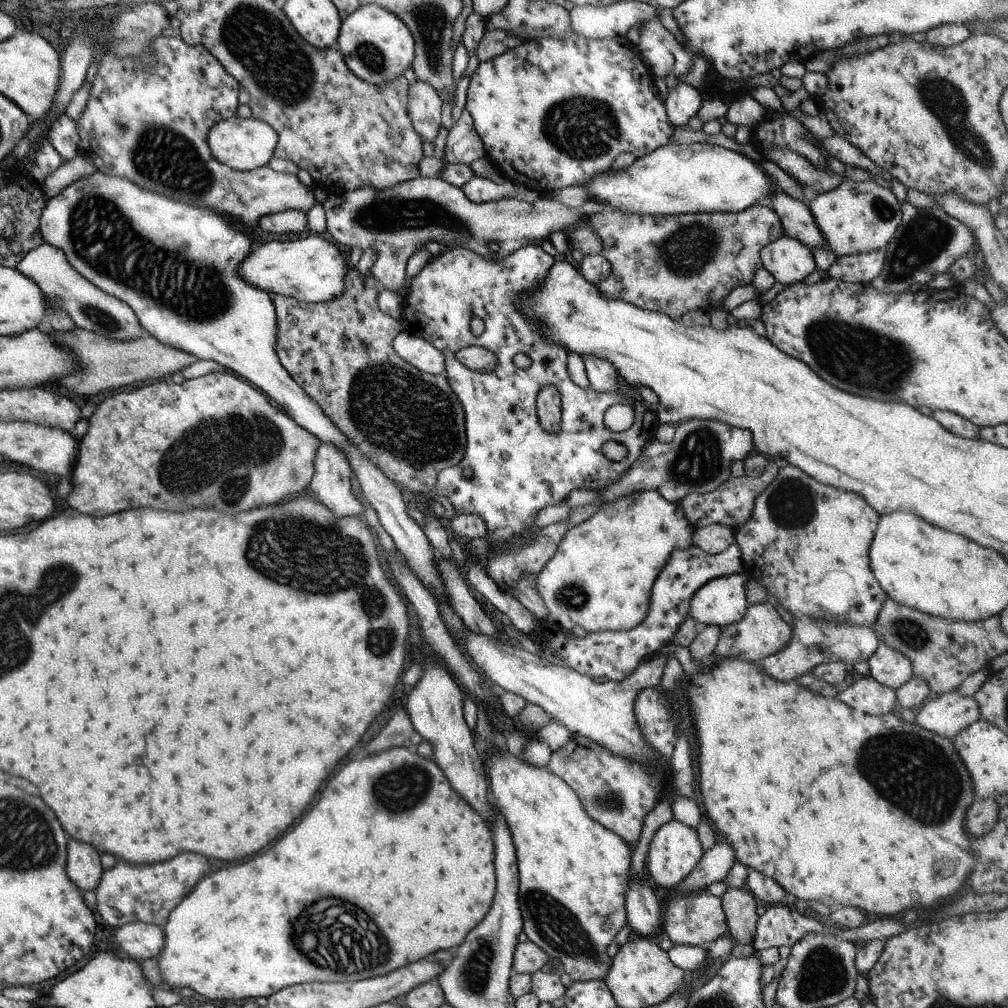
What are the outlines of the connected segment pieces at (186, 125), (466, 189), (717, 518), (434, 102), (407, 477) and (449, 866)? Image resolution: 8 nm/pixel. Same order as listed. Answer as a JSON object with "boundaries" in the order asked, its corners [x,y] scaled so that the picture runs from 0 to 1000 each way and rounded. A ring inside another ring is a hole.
{"boundaries":[[[[173,34],[167,37],[161,37],[158,35],[154,37],[147,46],[149,58],[153,61],[153,64],[149,68],[145,68],[145,63],[140,59],[134,57],[118,57],[116,58],[110,51],[106,51],[104,54],[99,54],[96,70],[91,80],[91,84],[88,90],[84,107],[80,110],[75,120],[76,131],[78,131],[78,137],[80,137],[80,146],[84,146],[84,151],[78,151],[80,155],[86,156],[93,165],[96,167],[96,171],[110,175],[110,176],[122,176],[129,179],[132,183],[147,188],[148,190],[195,204],[198,207],[209,207],[216,213],[225,213],[230,216],[232,220],[235,220],[239,225],[251,226],[256,222],[256,218],[261,213],[267,211],[281,210],[284,208],[297,208],[304,211],[307,206],[313,202],[313,198],[310,193],[310,188],[307,188],[304,185],[301,185],[294,174],[285,172],[274,172],[267,166],[255,166],[246,170],[231,169],[216,159],[209,156],[207,146],[204,142],[204,133],[214,121],[234,115],[235,107],[235,91],[237,91],[236,81],[229,75],[226,74],[217,61],[209,56],[208,52],[205,52],[204,48],[199,45],[189,46],[177,35]]],[[[472,174],[467,176],[456,188],[471,202],[503,195],[529,202],[537,192],[531,188],[519,185],[519,183],[510,183],[507,179],[502,179],[499,183],[493,184]]],[[[762,460],[753,472],[724,472],[711,484],[700,489],[682,489],[672,496],[671,502],[677,506],[680,516],[689,525],[704,520],[716,520],[729,526],[743,514],[749,493],[769,474],[770,468],[769,460]]],[[[419,79],[405,81],[403,110],[408,125],[418,139],[430,141],[438,121],[438,99],[433,89]]],[[[346,265],[341,274],[340,288],[336,294],[317,301],[304,301],[296,299],[291,295],[282,295],[281,293],[271,293],[270,301],[272,311],[274,312],[274,352],[278,357],[279,363],[285,368],[287,375],[296,381],[301,389],[320,408],[321,412],[332,422],[335,428],[338,428],[352,441],[364,456],[368,457],[375,465],[381,469],[386,476],[389,476],[394,482],[404,484],[410,490],[422,490],[430,486],[432,482],[434,469],[438,465],[451,462],[458,454],[462,443],[462,431],[460,425],[460,409],[453,393],[444,382],[440,371],[429,372],[418,369],[409,364],[405,359],[394,353],[390,347],[389,337],[398,328],[396,326],[397,318],[380,312],[373,301],[373,294],[377,285],[367,274],[360,277],[353,269],[352,265]]],[[[390,742],[384,746],[362,750],[358,754],[348,754],[342,760],[338,760],[338,764],[324,774],[322,782],[316,788],[314,798],[311,798],[301,808],[301,812],[297,813],[297,817],[293,817],[293,821],[283,825],[277,833],[273,833],[273,837],[269,837],[265,843],[257,845],[249,853],[209,865],[207,869],[197,873],[195,879],[170,903],[164,921],[161,921],[161,924],[164,925],[164,935],[161,937],[158,948],[154,949],[161,974],[164,976],[162,980],[176,983],[181,979],[188,979],[205,992],[217,992],[217,994],[225,992],[238,995],[241,991],[253,991],[255,988],[265,990],[289,976],[301,976],[301,974],[313,974],[313,972],[344,974],[344,972],[360,972],[368,968],[378,968],[392,960],[408,956],[416,950],[422,950],[426,946],[429,948],[434,942],[449,943],[459,935],[463,925],[483,907],[487,899],[492,880],[489,867],[489,841],[486,821],[483,821],[483,817],[479,815],[479,812],[475,812],[473,806],[469,806],[459,796],[455,788],[447,784],[439,766],[432,762],[430,754],[422,754],[414,750],[412,746],[406,746],[404,742]]]]}

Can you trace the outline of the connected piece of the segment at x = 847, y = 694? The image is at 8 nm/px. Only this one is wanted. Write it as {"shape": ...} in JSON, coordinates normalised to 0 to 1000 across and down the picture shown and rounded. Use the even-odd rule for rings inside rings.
{"shape":[[[849,671],[842,682],[834,681],[828,692],[850,706],[868,710],[888,706],[888,685],[872,680],[866,672]]]}

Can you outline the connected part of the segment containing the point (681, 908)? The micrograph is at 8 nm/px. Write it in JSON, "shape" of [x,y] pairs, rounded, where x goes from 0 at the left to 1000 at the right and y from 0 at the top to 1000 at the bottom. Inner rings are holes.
{"shape":[[[699,883],[684,886],[677,890],[666,889],[661,900],[660,907],[657,910],[656,922],[668,938],[700,938],[700,937],[722,925],[714,890],[709,890]]]}

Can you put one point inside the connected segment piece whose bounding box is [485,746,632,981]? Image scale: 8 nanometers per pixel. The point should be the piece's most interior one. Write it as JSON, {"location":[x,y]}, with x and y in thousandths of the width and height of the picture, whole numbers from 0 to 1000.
{"location":[568,866]}

